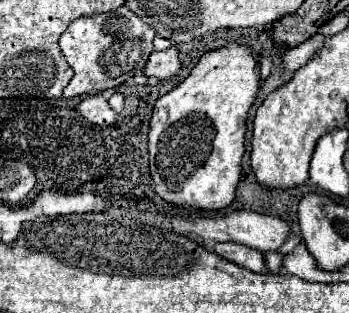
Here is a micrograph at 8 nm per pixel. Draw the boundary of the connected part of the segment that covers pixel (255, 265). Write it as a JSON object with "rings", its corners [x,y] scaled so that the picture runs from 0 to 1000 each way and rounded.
{"rings":[[[642,773],[642,780],[619,780],[613,805],[693,856],[711,856],[722,869],[768,869],[762,856],[762,831],[756,812],[745,812],[739,799],[722,799],[699,780],[676,780],[676,773]]]}

